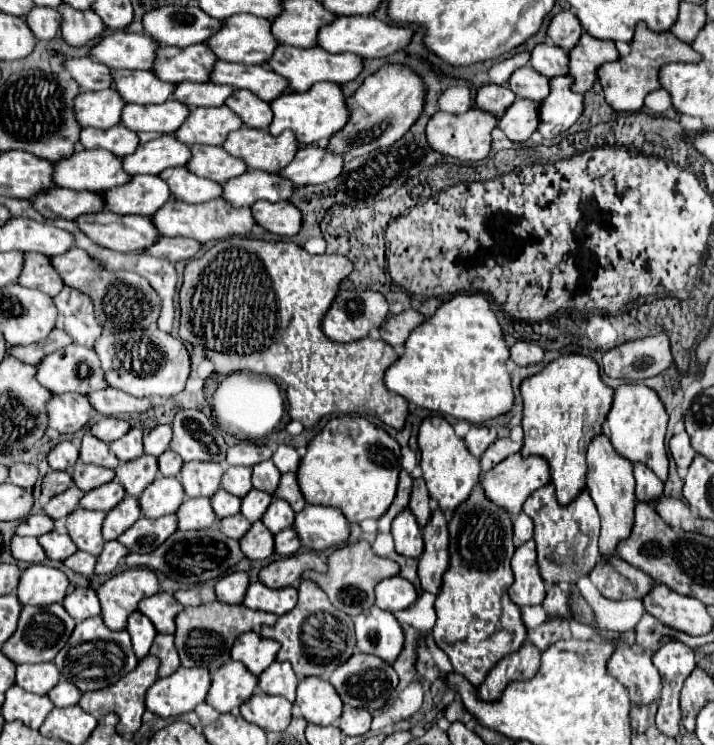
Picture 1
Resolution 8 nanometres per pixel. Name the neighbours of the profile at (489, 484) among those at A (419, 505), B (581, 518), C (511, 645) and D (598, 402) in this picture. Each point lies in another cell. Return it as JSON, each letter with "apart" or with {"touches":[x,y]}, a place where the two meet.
{"A":"apart","B":{"touches":[532,493]},"C":{"touches":[492,503]},"D":{"touches":[539,457]}}

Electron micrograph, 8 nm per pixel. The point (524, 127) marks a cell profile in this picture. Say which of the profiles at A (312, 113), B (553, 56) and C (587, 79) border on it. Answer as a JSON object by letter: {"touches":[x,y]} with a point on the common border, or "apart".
{"A":"apart","B":"apart","C":"apart"}

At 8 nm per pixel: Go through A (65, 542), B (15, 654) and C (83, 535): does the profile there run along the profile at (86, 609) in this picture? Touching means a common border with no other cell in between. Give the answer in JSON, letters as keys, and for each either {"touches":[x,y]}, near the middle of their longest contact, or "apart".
{"A":"apart","B":{"touches":[68,613]},"C":"apart"}

